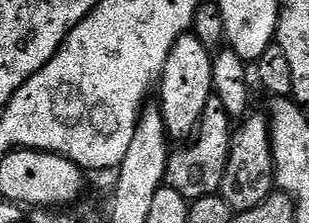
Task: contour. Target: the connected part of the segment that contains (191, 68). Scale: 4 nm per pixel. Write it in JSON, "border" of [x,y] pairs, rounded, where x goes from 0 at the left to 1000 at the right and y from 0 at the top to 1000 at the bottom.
{"border":[[[618,139],[595,148],[560,229],[547,229],[547,265],[534,265],[528,341],[508,386],[508,466],[534,534],[544,619],[605,623],[641,583],[663,480],[689,430],[686,269],[686,224],[670,220],[663,193],[650,193],[650,175],[638,175]]]}

